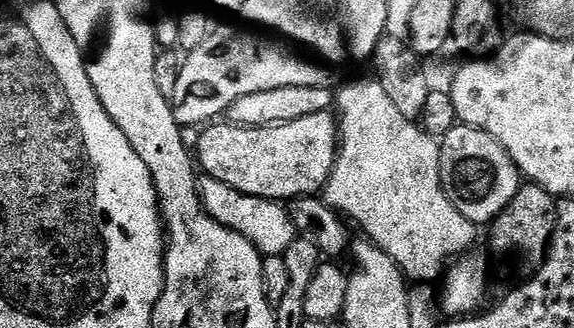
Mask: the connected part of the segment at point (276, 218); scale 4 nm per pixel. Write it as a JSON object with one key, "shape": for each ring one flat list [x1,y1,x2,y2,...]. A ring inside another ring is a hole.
{"shape":[[208,176,200,179,199,189,205,211,215,220,219,220,219,224,242,234,263,256,270,254,283,256,287,248,291,248,291,244,297,241,299,235,293,226,289,211,280,201,240,194,235,188]]}

